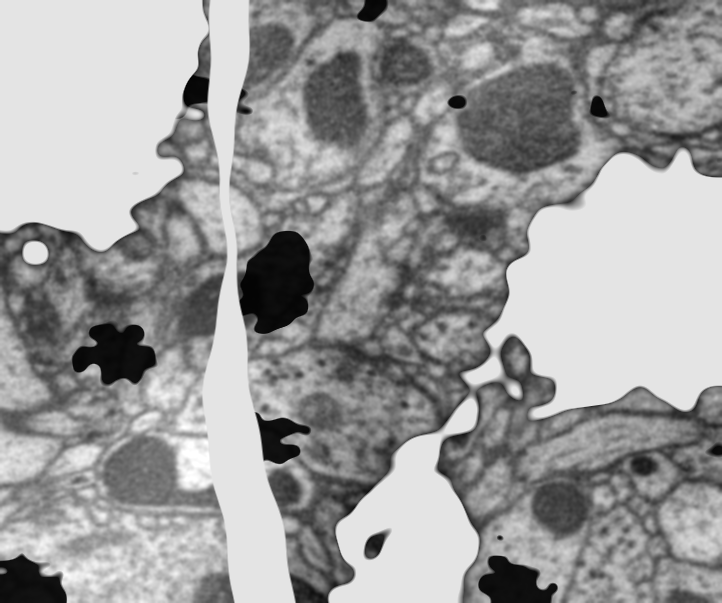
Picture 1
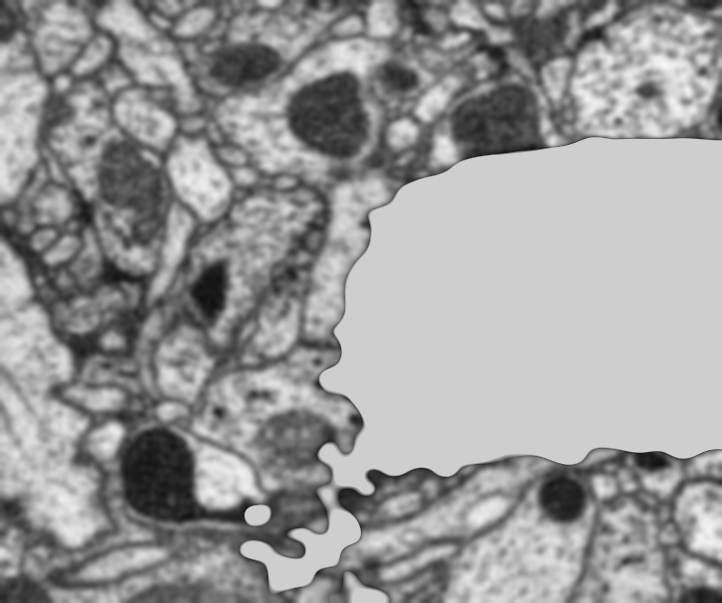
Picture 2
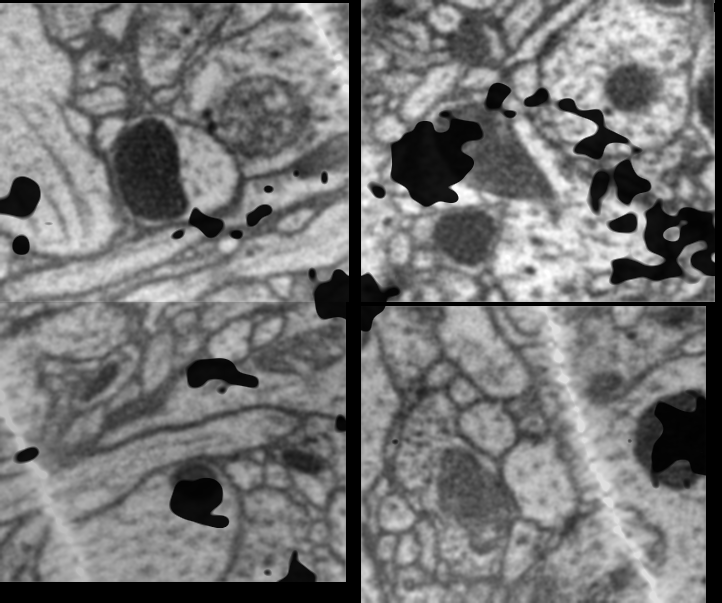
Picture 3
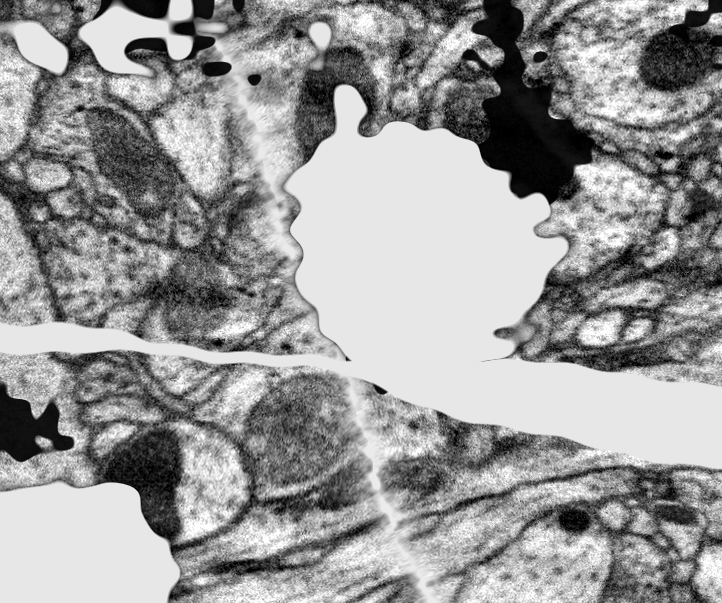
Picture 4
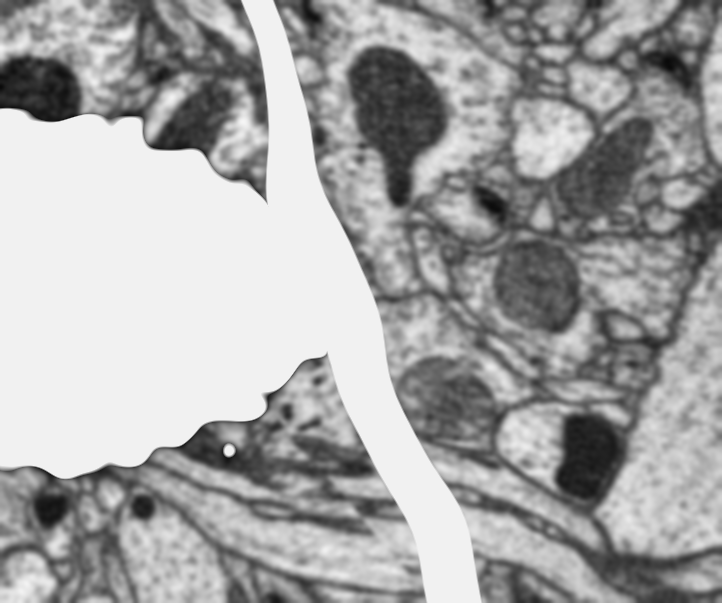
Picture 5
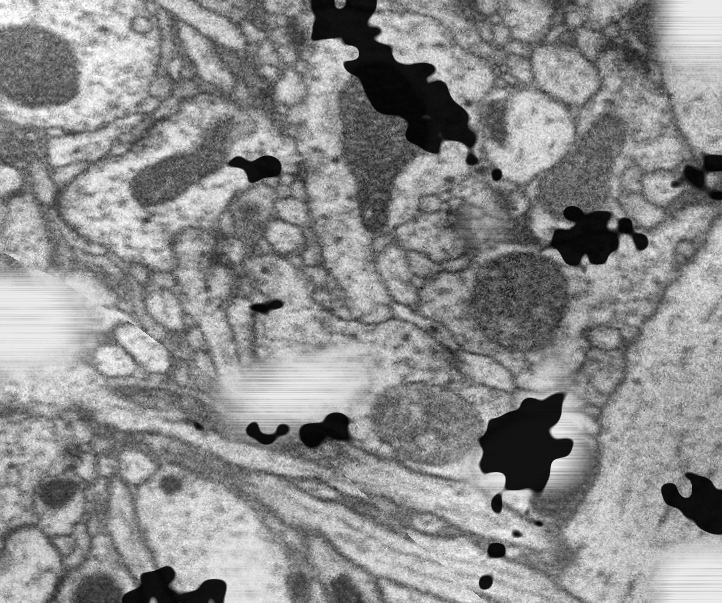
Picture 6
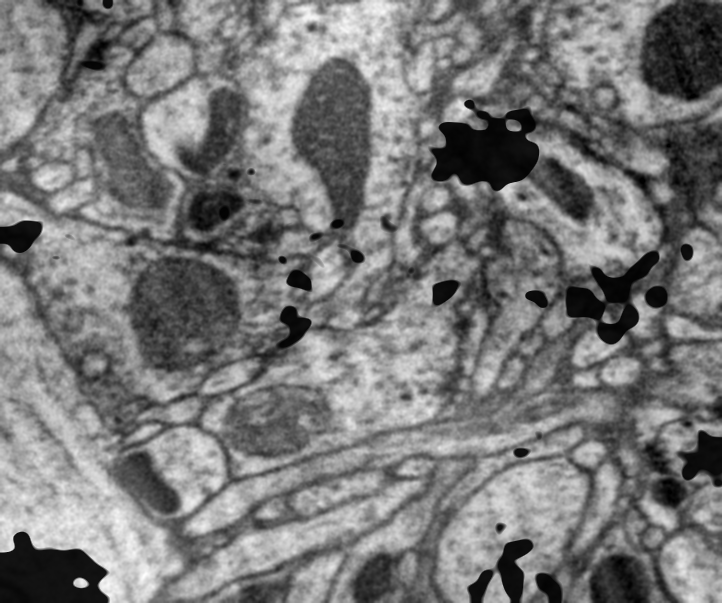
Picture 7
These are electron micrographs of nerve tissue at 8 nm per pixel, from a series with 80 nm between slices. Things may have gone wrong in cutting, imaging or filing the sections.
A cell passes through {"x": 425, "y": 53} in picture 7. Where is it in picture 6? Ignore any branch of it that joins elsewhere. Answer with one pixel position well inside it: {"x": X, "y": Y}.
{"x": 291, "y": 87}

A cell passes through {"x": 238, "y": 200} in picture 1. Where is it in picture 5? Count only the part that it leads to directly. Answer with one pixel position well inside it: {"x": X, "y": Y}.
{"x": 551, "y": 134}

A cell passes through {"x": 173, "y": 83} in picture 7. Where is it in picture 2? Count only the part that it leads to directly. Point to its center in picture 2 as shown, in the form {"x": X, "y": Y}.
{"x": 145, "y": 121}

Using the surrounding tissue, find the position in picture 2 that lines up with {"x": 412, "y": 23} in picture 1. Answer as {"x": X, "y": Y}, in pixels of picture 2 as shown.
{"x": 404, "y": 41}

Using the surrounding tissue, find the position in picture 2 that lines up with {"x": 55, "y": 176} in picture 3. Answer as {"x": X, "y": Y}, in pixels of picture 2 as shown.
{"x": 55, "y": 474}

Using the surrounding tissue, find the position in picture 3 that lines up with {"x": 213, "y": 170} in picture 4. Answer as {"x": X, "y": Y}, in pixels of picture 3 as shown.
{"x": 551, "y": 492}

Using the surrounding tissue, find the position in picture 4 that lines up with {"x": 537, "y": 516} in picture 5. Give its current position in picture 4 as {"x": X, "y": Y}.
{"x": 202, "y": 572}

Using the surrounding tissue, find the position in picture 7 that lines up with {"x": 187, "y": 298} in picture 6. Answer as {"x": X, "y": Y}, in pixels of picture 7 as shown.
{"x": 536, "y": 312}

